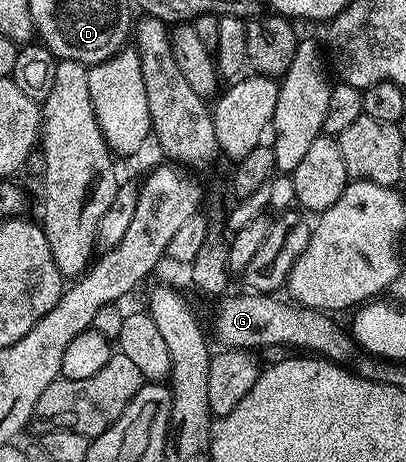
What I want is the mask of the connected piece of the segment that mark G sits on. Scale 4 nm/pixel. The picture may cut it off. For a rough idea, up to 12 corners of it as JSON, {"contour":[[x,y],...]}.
{"contour":[[244,291],[212,329],[229,349],[352,363],[358,346],[327,312]]}

